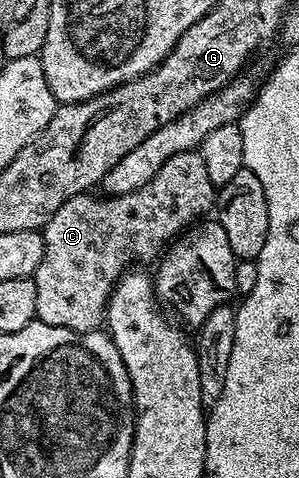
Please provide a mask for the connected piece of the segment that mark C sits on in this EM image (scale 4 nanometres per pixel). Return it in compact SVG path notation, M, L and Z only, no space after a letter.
M192 150L178 152L175 156L169 157L165 166L157 170L152 180L129 194L95 195L83 192L79 196L69 198L63 203L61 210L57 210L57 214L51 216L50 222L43 225L41 231L45 242L45 254L33 277L37 286L36 317L46 324L76 328L78 332L98 329L104 323L111 292L124 272L134 265L131 264L134 260L154 261L180 233L202 221L210 213L207 211L210 208L212 211L216 207L217 185L205 170L202 151Z

